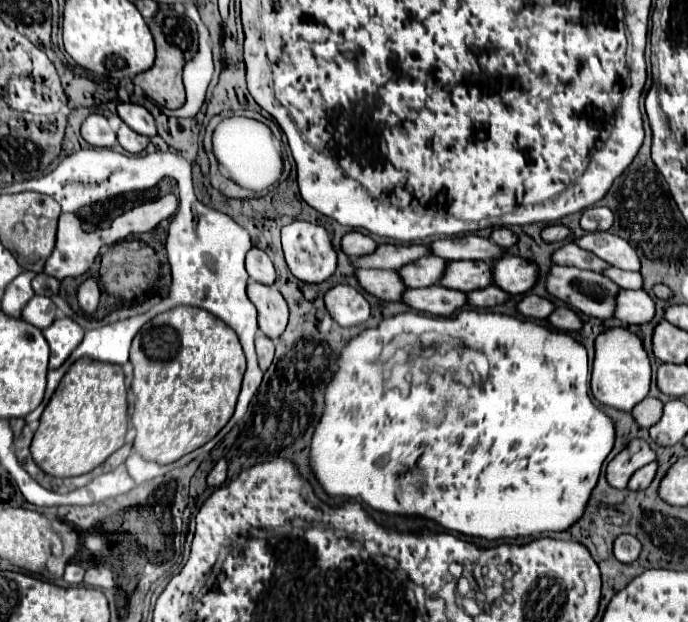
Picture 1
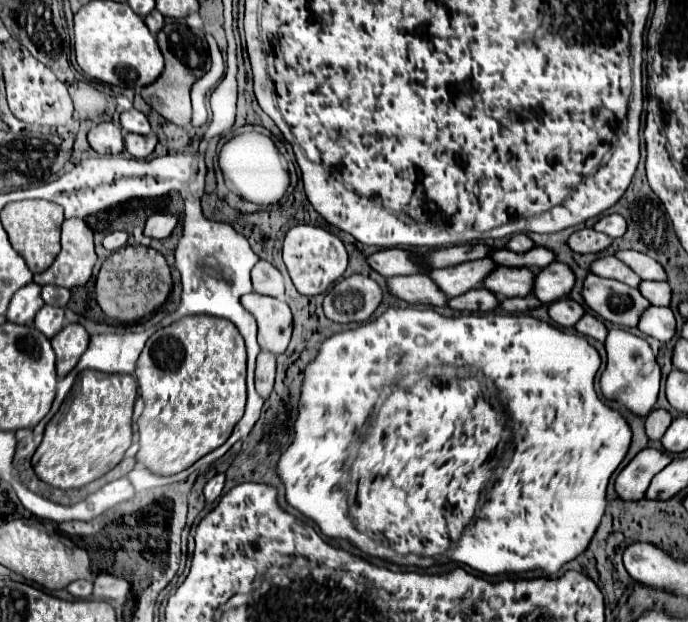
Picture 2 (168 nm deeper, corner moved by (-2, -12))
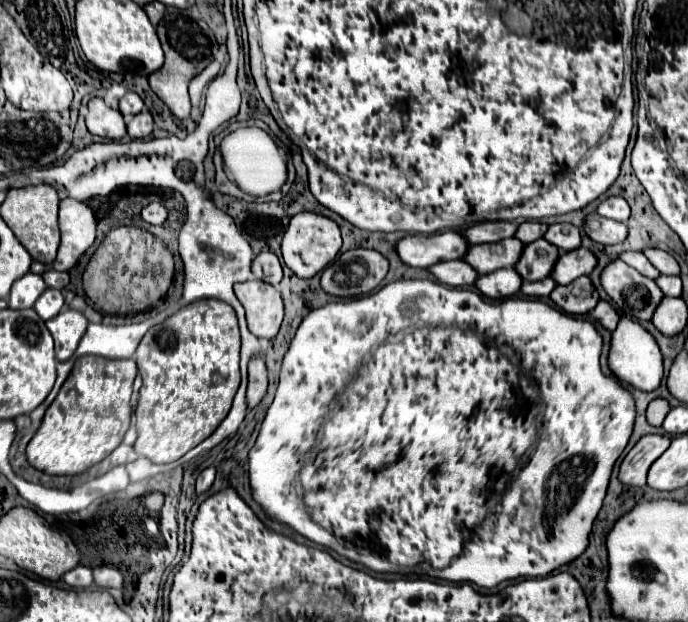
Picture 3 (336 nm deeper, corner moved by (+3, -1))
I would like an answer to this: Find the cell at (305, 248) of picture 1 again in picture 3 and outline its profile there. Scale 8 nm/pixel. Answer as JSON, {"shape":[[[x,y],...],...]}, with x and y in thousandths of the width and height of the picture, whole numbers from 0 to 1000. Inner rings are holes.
{"shape":[[[438,341],[423,350],[423,360],[411,379],[408,405],[414,424],[435,444],[435,447],[452,447],[461,437],[467,437],[478,421],[487,418],[487,412],[496,402],[496,373],[493,363],[467,344],[458,341]]]}

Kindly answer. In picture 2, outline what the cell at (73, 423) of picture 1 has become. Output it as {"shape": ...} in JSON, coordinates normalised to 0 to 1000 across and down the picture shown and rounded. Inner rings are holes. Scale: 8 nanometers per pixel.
{"shape":[[[119,596],[110,606],[99,658],[87,661],[67,683],[47,751],[52,764],[81,786],[116,786],[169,751],[192,712],[192,658],[199,616],[192,603],[160,603],[148,596]]]}

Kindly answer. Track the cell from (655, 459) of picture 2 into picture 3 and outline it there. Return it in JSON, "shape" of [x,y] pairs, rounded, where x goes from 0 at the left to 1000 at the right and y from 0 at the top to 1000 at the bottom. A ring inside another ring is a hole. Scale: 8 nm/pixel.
{"shape":[[[964,698],[935,701],[906,736],[900,752],[900,772],[911,781],[938,781],[940,756],[972,720],[972,714],[975,714],[975,704]]]}

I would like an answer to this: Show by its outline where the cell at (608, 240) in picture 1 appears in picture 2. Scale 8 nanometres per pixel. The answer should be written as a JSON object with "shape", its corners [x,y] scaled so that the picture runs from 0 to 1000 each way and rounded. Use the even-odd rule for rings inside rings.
{"shape":[[[898,404],[895,413],[916,426],[916,432],[922,432],[922,439],[927,439],[927,445],[939,449],[939,452],[968,452],[968,439],[962,432],[962,426],[956,426],[951,416],[945,416],[936,407],[927,404]]]}

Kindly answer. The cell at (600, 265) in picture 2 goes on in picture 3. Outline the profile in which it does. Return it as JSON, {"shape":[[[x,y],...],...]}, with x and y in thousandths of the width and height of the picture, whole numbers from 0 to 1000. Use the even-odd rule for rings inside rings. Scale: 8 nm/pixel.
{"shape":[[[906,405],[903,408],[903,418],[911,421],[914,428],[926,431],[940,447],[949,447],[949,450],[958,447],[958,434],[952,434],[952,428],[946,428],[946,421],[938,415],[935,405]]]}

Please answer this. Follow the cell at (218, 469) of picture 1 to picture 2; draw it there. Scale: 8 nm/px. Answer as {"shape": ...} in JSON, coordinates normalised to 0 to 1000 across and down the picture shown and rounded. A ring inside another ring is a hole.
{"shape":[[[317,760],[317,764],[311,764],[311,767],[299,777],[299,783],[297,783],[297,799],[299,799],[299,805],[302,805],[302,809],[314,805],[314,802],[323,796],[323,783],[326,783],[326,760]]]}

